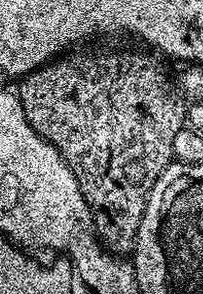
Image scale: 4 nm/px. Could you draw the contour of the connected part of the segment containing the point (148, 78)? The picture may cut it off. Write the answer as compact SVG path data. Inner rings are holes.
M79 51L76 55L68 54L66 57L56 58L47 64L46 67L39 67L35 71L29 72L18 80L17 94L21 105L25 109L25 117L33 129L37 129L39 136L45 141L49 141L65 157L65 161L73 169L77 181L83 190L83 196L87 204L91 206L93 218L95 220L95 233L99 237L100 243L108 251L120 256L127 257L135 250L135 238L137 229L141 225L141 217L145 213L145 205L157 177L172 163L173 137L185 126L187 117L187 107L181 102L176 88L167 80L167 71L158 63L160 60L154 54L142 55L139 51L111 51L108 55L90 55L87 51Z

